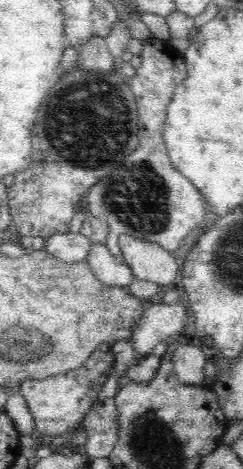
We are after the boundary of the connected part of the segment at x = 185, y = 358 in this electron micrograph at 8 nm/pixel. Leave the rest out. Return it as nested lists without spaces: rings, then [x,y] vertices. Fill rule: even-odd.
[[[180,345],[171,357],[173,368],[180,383],[184,385],[205,385],[204,367],[206,360],[200,347]]]

